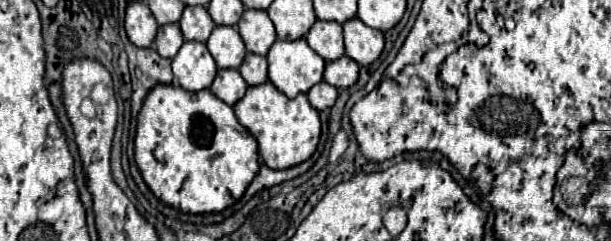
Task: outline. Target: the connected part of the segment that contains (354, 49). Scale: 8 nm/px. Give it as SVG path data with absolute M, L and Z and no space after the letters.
M351 19L343 25L345 55L357 61L361 67L379 59L385 43L385 35L377 29L369 29L361 19Z

